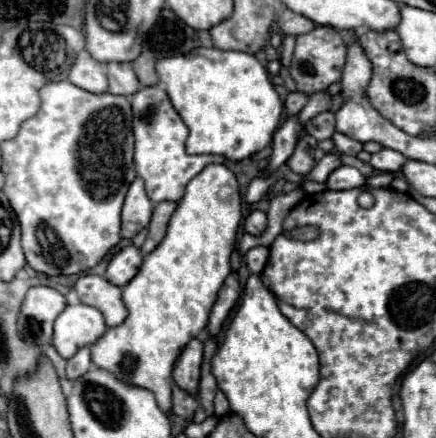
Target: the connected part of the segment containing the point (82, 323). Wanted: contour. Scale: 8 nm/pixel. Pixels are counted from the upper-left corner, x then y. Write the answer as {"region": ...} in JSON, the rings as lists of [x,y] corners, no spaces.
{"region":[[[69,304],[55,320],[53,346],[63,358],[71,358],[79,346],[93,344],[105,334],[103,314],[87,304]]]}

